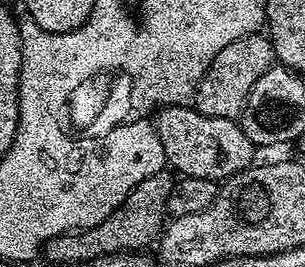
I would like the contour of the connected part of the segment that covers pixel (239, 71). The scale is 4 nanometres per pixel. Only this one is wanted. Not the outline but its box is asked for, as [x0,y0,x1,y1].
[195,31,274,120]

